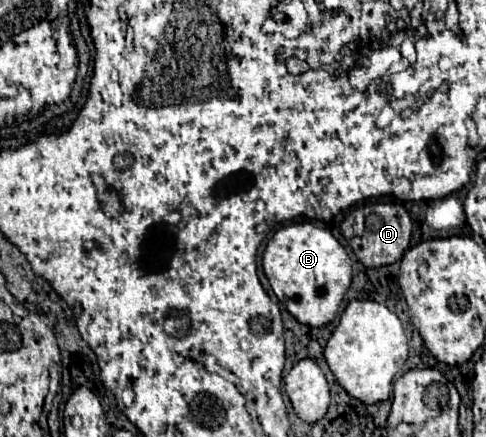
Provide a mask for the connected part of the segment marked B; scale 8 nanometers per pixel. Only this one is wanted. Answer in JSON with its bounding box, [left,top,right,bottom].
[263,221,351,327]

